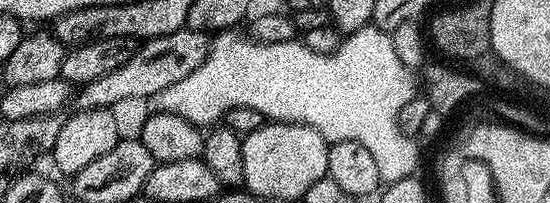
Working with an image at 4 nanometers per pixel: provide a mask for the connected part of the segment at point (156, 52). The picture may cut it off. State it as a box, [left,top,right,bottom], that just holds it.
[75,28,210,110]

